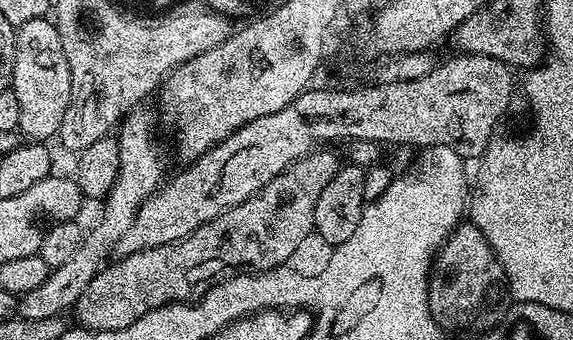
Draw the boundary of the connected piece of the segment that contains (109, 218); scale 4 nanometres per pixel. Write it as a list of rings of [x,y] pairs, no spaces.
[[[148,105],[132,108],[124,116],[118,127],[118,142],[120,145],[120,164],[118,165],[118,177],[116,183],[110,189],[110,193],[104,196],[100,216],[92,228],[87,228],[86,234],[81,238],[78,250],[74,257],[68,258],[63,265],[51,268],[46,281],[30,289],[30,293],[19,296],[18,314],[30,321],[42,321],[46,317],[54,317],[71,312],[76,306],[78,297],[86,293],[86,285],[94,281],[99,271],[104,270],[109,262],[108,254],[113,254],[118,237],[130,229],[130,221],[138,213],[142,204],[159,191],[165,182],[164,159],[160,156],[160,147],[156,144],[156,127],[158,119]]]

